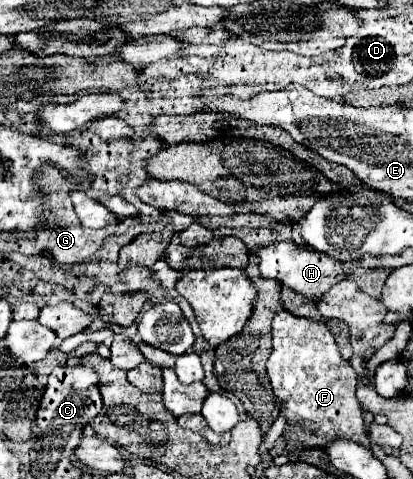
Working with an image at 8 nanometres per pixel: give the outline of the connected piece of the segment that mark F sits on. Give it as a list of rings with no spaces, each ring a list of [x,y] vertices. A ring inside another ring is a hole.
[[[288,311],[276,313],[268,377],[274,395],[280,399],[280,411],[288,419],[284,439],[290,451],[298,447],[326,447],[334,437],[348,437],[364,447],[368,445],[356,399],[358,373],[340,357],[334,335],[326,325]]]

